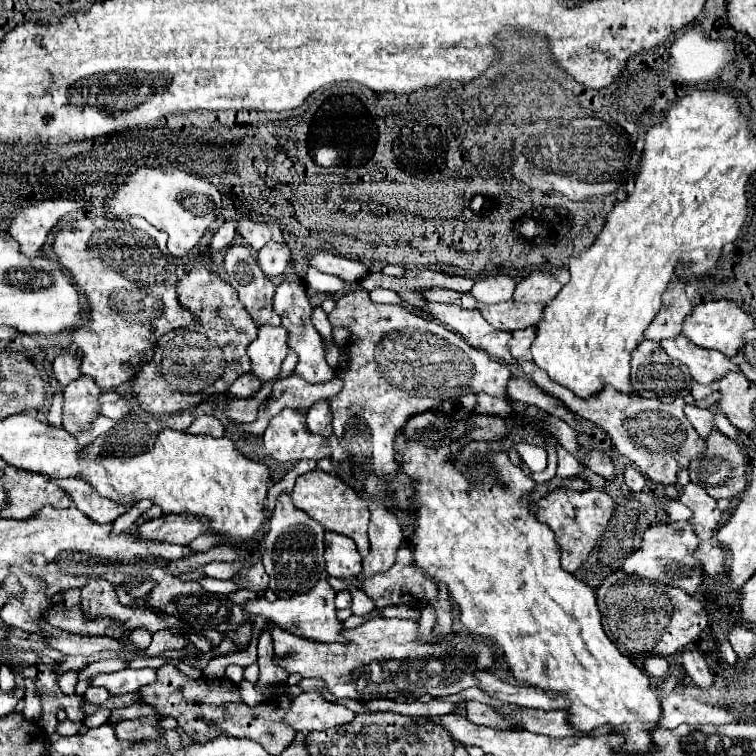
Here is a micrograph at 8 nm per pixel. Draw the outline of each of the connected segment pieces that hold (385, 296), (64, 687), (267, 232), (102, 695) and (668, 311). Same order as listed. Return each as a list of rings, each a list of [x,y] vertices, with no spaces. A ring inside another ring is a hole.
[[[381,287],[369,291],[369,299],[371,299],[373,303],[403,303],[401,297],[399,297],[395,291],[391,291],[391,289],[381,289]]]
[[[71,670],[59,677],[57,685],[64,693],[72,694],[75,692],[78,672],[79,670]]]
[[[239,219],[237,221],[237,231],[243,237],[243,241],[259,251],[261,247],[265,247],[269,241],[275,243],[285,243],[283,233],[279,227],[275,227],[273,223],[263,223],[263,221],[251,221],[251,219]]]
[[[87,687],[85,699],[91,703],[105,703],[109,699],[109,691],[103,691],[103,687]]]
[[[665,307],[661,313],[657,313],[657,317],[651,321],[651,325],[645,329],[643,339],[651,339],[651,341],[659,341],[659,339],[671,339],[677,337],[683,329],[683,313],[679,313],[677,309]]]

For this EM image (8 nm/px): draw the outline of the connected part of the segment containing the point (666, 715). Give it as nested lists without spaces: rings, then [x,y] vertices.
[[[665,693],[661,697],[661,717],[657,721],[663,729],[675,729],[681,723],[687,725],[725,725],[739,723],[727,709],[709,707],[689,697],[687,693]]]

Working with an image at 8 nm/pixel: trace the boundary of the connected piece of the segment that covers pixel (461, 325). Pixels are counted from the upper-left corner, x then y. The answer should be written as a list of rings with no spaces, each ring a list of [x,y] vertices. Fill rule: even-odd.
[[[429,303],[429,313],[439,323],[461,335],[471,347],[485,351],[487,355],[503,361],[505,365],[517,367],[517,361],[509,353],[509,339],[513,333],[493,329],[479,309],[463,309],[449,303]]]

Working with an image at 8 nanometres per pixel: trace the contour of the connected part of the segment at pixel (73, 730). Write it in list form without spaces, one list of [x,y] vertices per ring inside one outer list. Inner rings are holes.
[[[61,721],[61,723],[57,723],[55,733],[59,733],[59,735],[77,735],[79,729],[81,729],[81,723],[75,723],[75,721]]]

